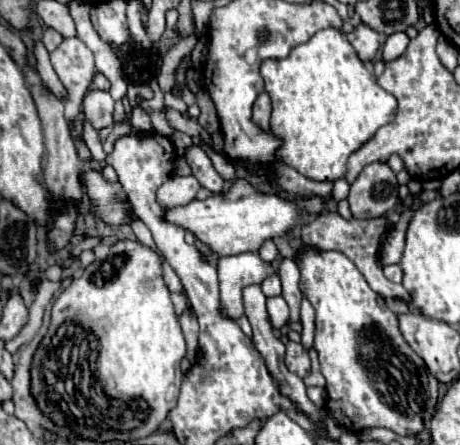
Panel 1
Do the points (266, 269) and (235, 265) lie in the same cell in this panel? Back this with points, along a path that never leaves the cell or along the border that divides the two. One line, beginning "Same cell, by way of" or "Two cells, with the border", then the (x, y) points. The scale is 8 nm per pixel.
Same cell, by way of (251, 266)

